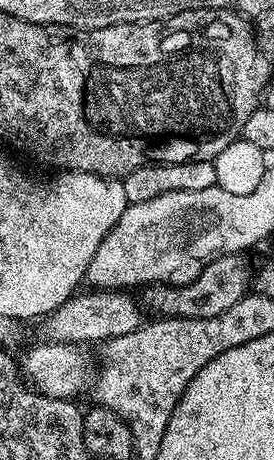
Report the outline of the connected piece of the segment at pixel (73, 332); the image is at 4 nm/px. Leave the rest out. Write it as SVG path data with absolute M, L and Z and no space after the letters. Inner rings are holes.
M96 289L81 292L70 297L64 305L60 305L47 318L45 335L51 342L55 343L81 343L89 344L88 341L99 341L105 343L110 339L124 336L125 333L134 332L144 322L144 313L139 305L128 295L127 292L116 289Z

